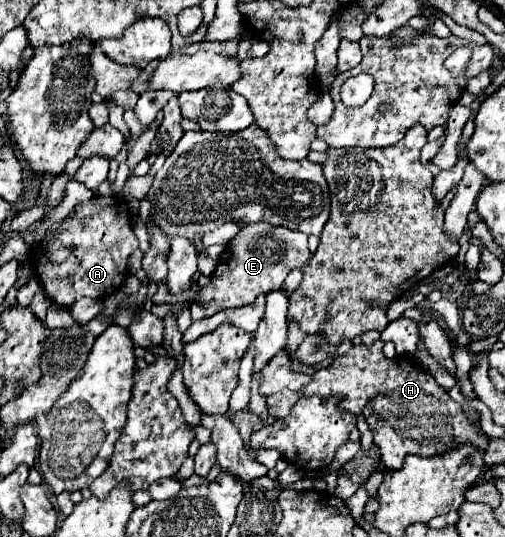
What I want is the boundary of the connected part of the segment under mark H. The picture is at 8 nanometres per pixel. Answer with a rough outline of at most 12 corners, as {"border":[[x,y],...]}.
{"border":[[382,340],[316,370],[300,396],[344,394],[388,470],[488,438],[412,358]]}

